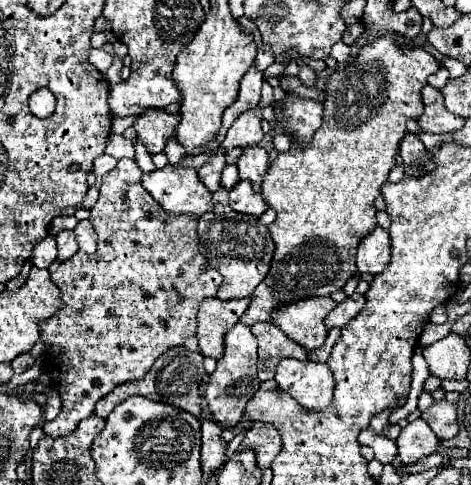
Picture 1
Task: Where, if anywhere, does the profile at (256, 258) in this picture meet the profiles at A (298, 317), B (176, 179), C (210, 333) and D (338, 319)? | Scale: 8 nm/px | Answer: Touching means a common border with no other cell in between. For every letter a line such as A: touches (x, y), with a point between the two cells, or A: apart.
A: apart
B: touches (211, 206)
C: touches (233, 298)
D: apart

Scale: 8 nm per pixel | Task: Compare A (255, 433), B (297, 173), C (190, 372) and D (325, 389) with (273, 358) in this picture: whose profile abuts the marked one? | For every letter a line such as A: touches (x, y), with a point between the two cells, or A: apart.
A: apart
B: touches (260, 321)
C: apart
D: touches (286, 358)

